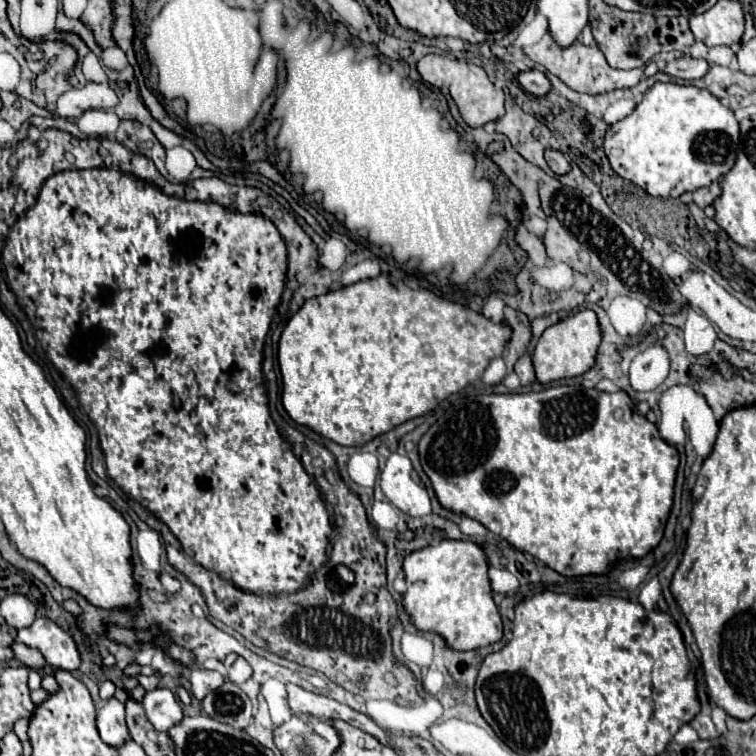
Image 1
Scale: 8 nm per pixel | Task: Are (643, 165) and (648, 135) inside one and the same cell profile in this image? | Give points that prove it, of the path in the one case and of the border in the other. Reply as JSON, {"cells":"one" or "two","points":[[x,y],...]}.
{"cells":"one","points":[[644,150]]}

